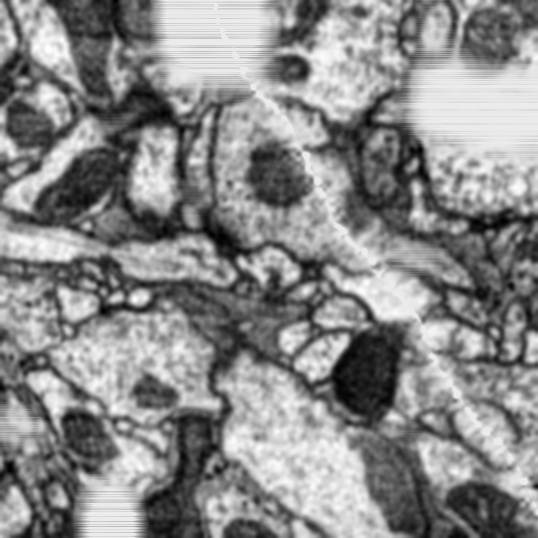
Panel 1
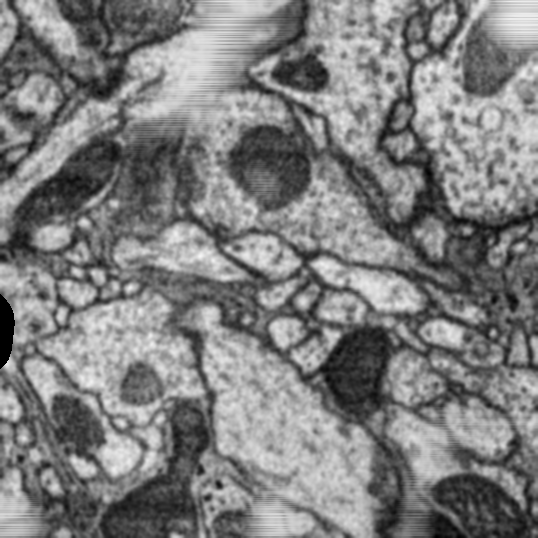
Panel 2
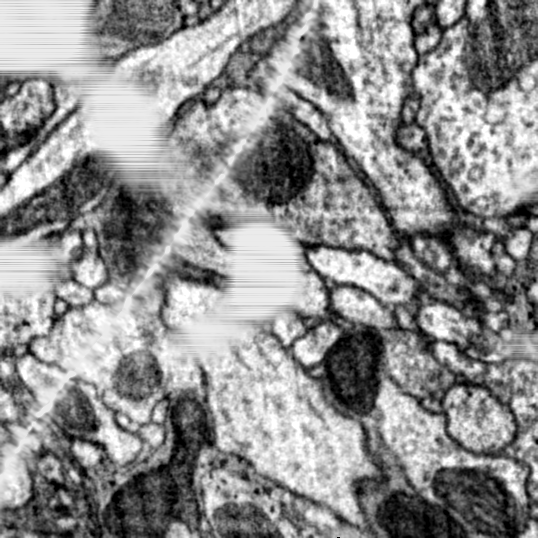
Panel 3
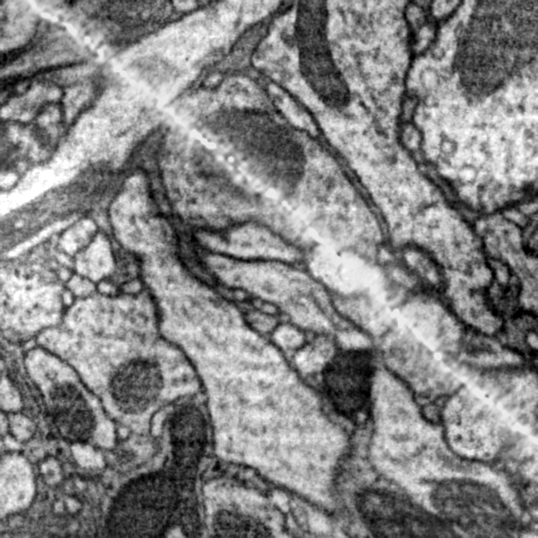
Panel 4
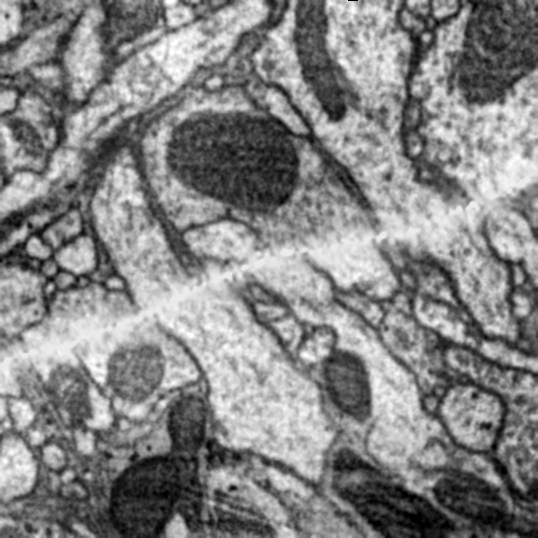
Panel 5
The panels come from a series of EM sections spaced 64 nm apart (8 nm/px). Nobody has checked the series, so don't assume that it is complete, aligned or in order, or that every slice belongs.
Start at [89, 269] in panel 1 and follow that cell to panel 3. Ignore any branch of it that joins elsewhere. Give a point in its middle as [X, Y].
[66, 252]

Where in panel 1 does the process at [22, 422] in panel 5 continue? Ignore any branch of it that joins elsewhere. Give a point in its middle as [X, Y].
[31, 448]

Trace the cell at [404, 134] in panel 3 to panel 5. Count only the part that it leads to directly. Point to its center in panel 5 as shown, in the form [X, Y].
[415, 143]

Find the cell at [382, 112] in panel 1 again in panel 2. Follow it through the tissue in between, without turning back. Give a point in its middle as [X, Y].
[400, 116]

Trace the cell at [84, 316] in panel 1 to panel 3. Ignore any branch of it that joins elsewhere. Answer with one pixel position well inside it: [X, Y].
[76, 295]

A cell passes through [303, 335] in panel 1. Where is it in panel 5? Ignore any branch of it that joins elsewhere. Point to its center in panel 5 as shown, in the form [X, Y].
[290, 331]

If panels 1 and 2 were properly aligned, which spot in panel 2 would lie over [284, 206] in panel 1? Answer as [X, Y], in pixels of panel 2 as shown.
[280, 200]

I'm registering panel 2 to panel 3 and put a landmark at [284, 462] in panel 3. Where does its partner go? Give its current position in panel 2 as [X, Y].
[281, 468]

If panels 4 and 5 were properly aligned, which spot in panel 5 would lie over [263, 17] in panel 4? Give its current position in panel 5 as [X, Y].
[260, 26]

